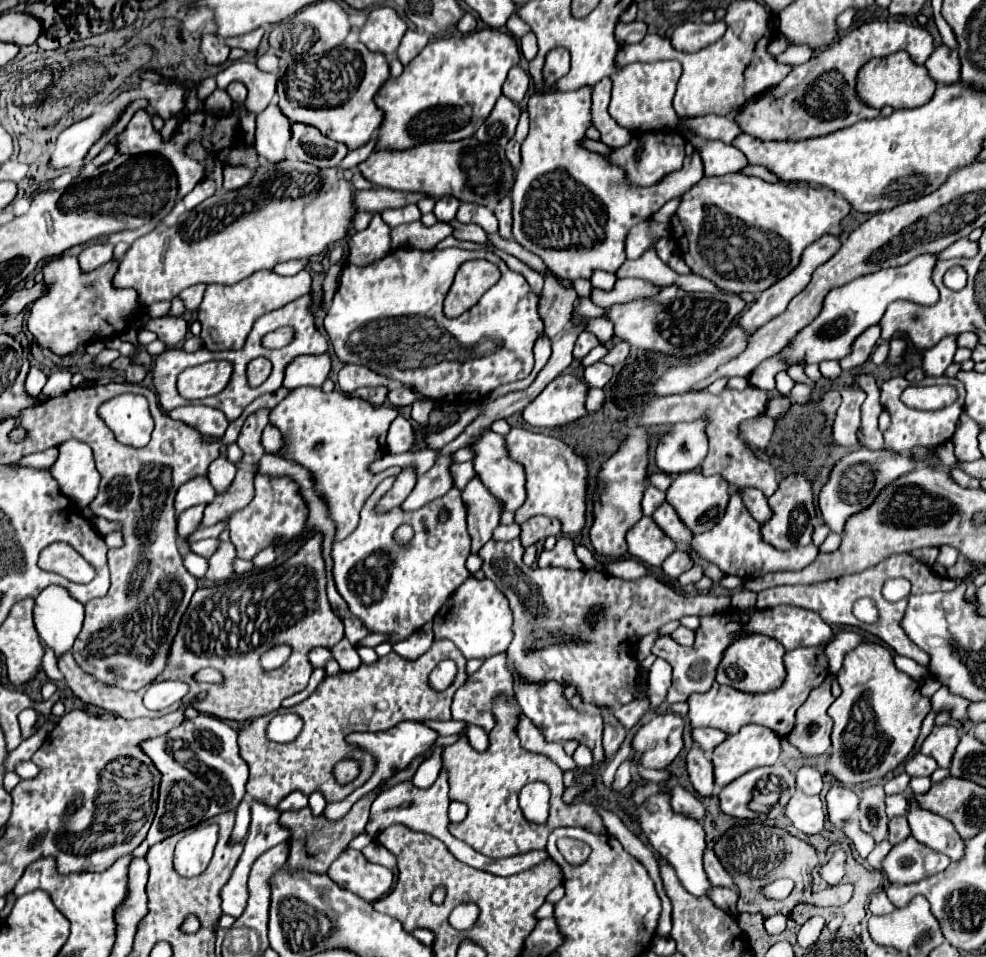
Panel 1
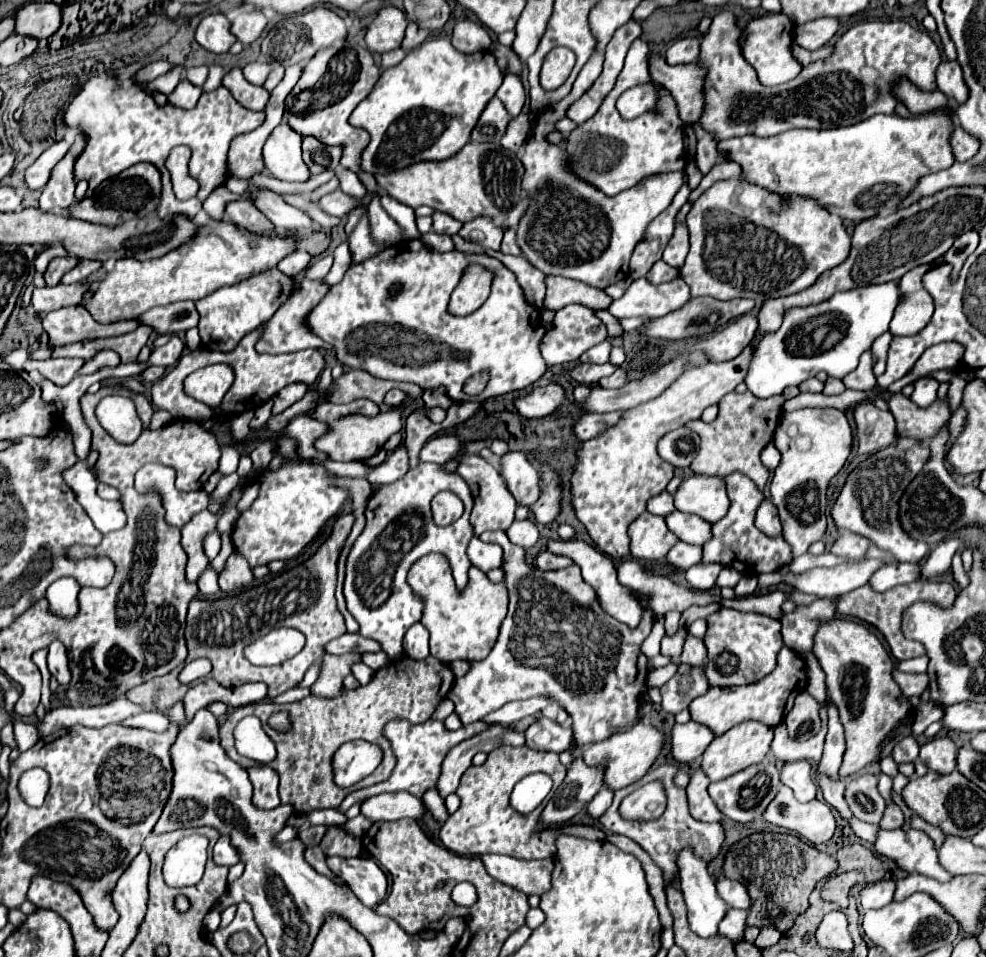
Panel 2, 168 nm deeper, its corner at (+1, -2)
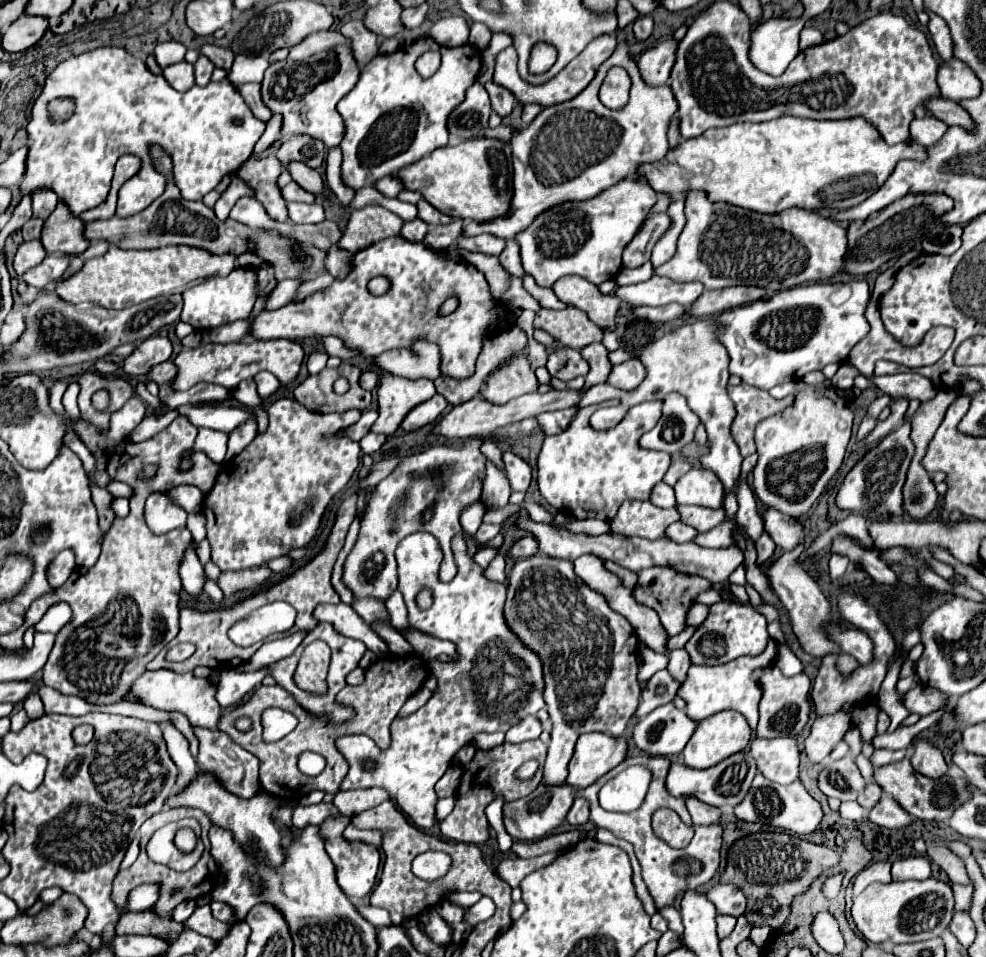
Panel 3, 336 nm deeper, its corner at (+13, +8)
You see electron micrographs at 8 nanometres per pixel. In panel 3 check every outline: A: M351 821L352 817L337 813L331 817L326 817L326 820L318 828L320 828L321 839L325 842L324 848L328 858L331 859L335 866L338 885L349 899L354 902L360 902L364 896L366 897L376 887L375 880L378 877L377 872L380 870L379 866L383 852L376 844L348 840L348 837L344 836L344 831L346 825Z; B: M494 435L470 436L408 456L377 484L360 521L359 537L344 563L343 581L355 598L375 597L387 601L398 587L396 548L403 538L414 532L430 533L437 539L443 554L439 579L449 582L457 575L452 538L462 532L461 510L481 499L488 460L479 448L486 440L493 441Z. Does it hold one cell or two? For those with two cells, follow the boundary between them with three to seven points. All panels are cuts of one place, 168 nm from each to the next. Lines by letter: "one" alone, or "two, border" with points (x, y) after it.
A: one
B: one

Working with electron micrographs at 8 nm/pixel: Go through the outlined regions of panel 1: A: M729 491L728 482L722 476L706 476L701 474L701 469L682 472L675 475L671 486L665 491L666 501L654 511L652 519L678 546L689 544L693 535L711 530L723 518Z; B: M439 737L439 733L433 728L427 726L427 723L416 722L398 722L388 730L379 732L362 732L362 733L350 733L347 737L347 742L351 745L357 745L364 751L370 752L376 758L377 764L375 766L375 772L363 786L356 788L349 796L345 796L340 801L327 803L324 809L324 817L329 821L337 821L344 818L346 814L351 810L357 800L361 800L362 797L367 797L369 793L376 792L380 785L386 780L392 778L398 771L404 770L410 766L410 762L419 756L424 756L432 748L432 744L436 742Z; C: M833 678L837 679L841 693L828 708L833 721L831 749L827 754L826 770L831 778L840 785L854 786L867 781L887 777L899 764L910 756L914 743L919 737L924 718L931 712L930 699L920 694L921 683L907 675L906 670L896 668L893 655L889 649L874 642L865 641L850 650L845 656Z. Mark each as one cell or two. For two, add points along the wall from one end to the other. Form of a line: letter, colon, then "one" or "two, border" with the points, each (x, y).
A: two, border (664, 501), (677, 513), (693, 534)
B: one
C: one

